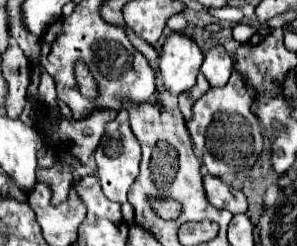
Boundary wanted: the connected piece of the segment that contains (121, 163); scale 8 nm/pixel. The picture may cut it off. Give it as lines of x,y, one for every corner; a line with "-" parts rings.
122,123
112,135
104,135
94,151
98,179
110,201
126,203
126,193
140,167
140,145
128,123

